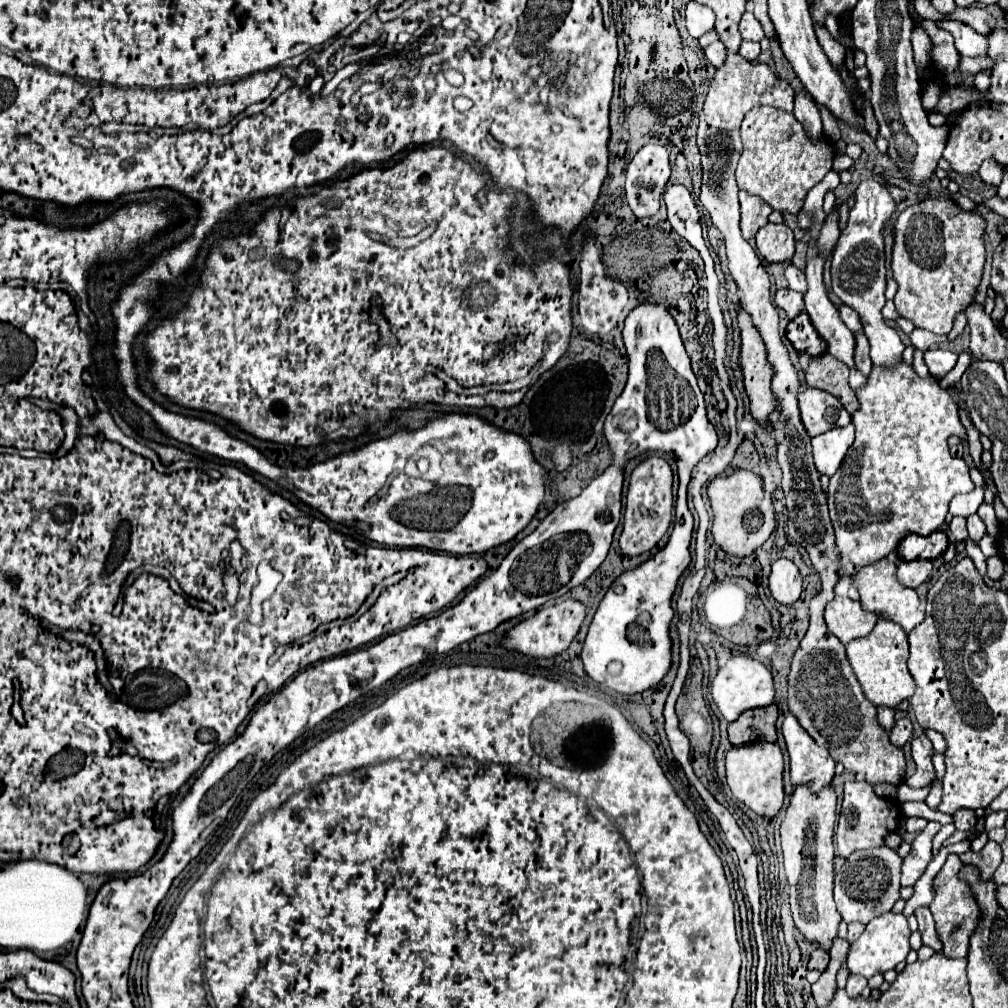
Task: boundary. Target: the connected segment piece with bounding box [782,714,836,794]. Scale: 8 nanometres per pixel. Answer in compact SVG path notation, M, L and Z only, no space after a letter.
M792 714L784 718L782 734L790 756L790 784L794 788L804 784L814 794L830 786L836 762L824 748L820 748L808 736L808 732L798 724L798 720Z

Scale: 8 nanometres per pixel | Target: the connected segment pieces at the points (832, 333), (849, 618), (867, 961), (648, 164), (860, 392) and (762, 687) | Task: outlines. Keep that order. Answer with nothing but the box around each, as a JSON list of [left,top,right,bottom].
[[804,256,854,368],[824,596,878,644],[848,912,910,978],[626,144,668,218],[828,362,984,568],[712,654,774,722]]

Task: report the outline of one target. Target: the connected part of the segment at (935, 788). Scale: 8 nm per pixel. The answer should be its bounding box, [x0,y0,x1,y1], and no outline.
[926,778,942,810]

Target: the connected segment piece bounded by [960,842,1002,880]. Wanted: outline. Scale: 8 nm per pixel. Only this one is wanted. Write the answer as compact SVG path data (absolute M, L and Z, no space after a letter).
M988 842L980 852L964 852L960 854L960 860L964 864L970 864L970 866L976 866L978 872L980 872L980 878L982 880L992 880L1000 860L1002 860L1002 852L1000 852L1000 844L996 842Z

